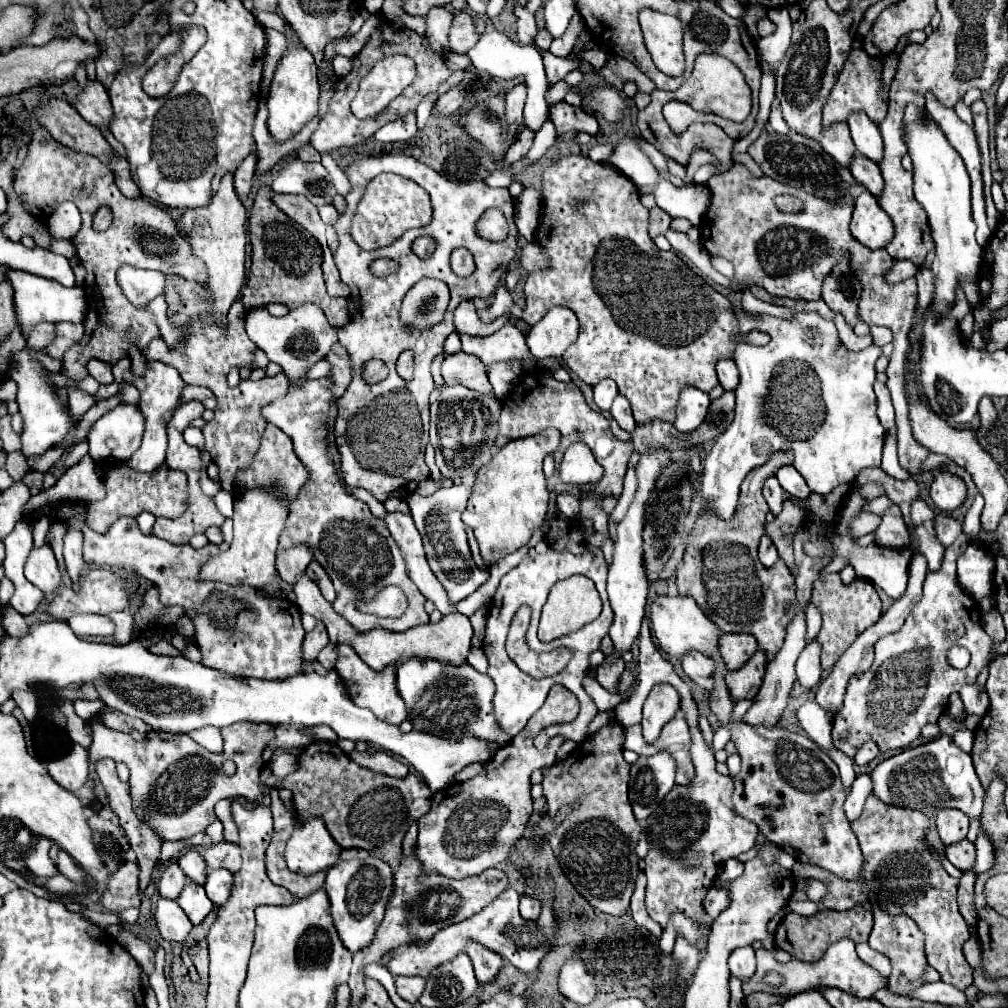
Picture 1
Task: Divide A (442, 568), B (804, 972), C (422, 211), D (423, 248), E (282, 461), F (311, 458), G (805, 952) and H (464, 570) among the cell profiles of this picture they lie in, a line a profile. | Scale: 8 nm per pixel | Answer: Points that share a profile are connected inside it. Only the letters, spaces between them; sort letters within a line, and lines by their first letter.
A H
B
C
D
E
F
G

